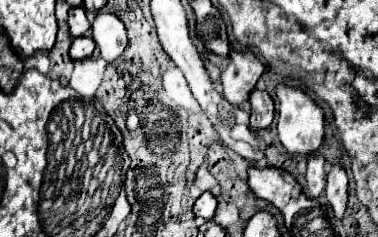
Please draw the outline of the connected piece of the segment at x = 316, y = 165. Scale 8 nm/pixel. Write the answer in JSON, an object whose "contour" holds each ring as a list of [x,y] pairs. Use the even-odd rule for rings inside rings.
{"contour":[[[310,156],[308,158],[306,182],[308,182],[308,194],[312,198],[318,198],[324,192],[324,186],[326,186],[326,160],[322,156]]]}

